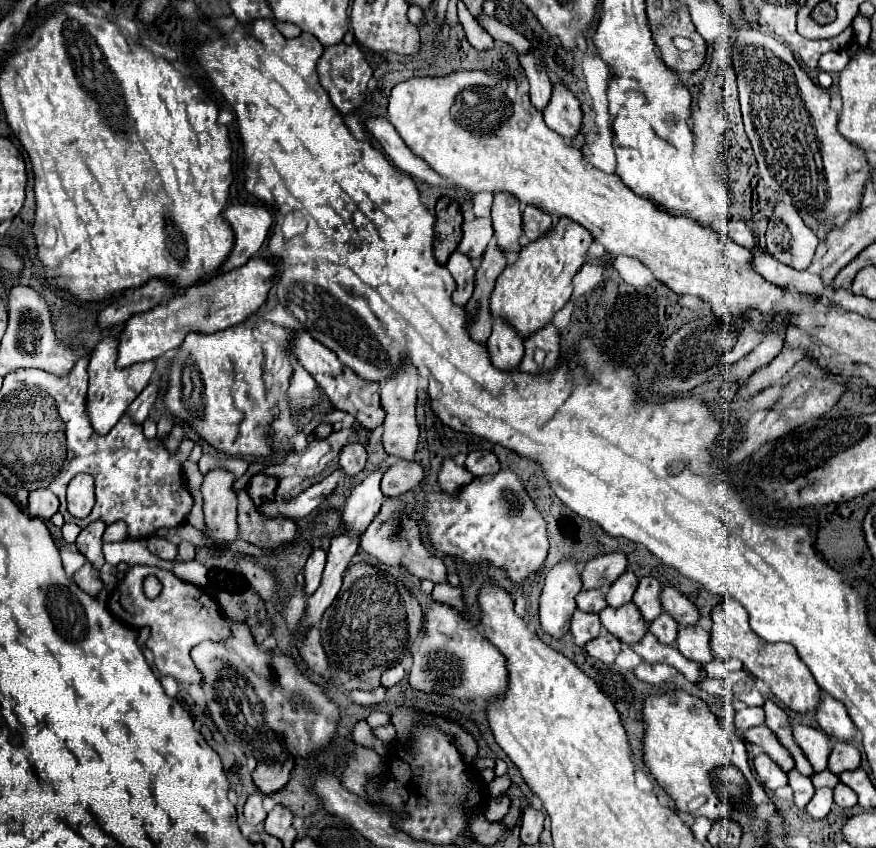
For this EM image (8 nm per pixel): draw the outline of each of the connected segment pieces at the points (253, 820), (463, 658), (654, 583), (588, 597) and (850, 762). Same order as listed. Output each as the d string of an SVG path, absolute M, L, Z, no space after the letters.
M254 793L248 797L248 801L244 805L244 817L246 817L246 823L250 823L250 825L258 825L266 819L266 811L262 807L262 795L260 793Z
M430 605L426 615L426 629L420 635L410 669L410 685L414 689L438 691L464 701L472 699L486 703L488 699L500 697L504 693L506 679L506 661L502 653L492 647L492 643L488 643L476 627L468 625L448 605Z
M642 577L640 583L638 583L638 587L636 587L636 593L634 593L632 601L640 609L640 613L642 613L642 617L644 617L646 623L654 621L662 613L660 601L658 601L660 589L662 589L662 585L654 577Z
M590 589L590 591L580 591L576 597L578 609L586 613L600 613L600 609L608 607L604 601L604 593L600 589Z
M836 741L828 757L828 769L838 775L838 773L858 769L858 767L860 767L860 751L850 743Z

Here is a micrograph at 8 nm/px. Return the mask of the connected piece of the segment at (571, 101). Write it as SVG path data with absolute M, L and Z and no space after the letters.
M556 85L552 91L552 101L544 109L544 121L564 139L574 139L580 133L582 109L578 99L564 85Z

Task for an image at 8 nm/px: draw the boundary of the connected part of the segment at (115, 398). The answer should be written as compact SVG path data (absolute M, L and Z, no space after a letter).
M108 337L104 341L100 341L90 357L90 367L88 367L88 373L90 373L90 387L88 387L88 419L94 427L96 433L100 435L106 435L116 423L118 419L128 413L132 417L132 421L136 421L136 425L142 425L148 417L148 411L152 407L152 403L156 401L156 395L158 395L158 389L160 385L158 383L150 383L150 377L154 373L154 363L152 361L146 361L146 363L136 363L136 365L130 365L130 367L124 367L124 369L118 369L116 367L116 345L118 341L114 337Z

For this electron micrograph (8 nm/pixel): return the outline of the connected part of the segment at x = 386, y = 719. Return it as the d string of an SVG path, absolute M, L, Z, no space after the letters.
M379 710L371 712L370 715L366 718L366 722L372 729L391 724L390 716L387 713Z

